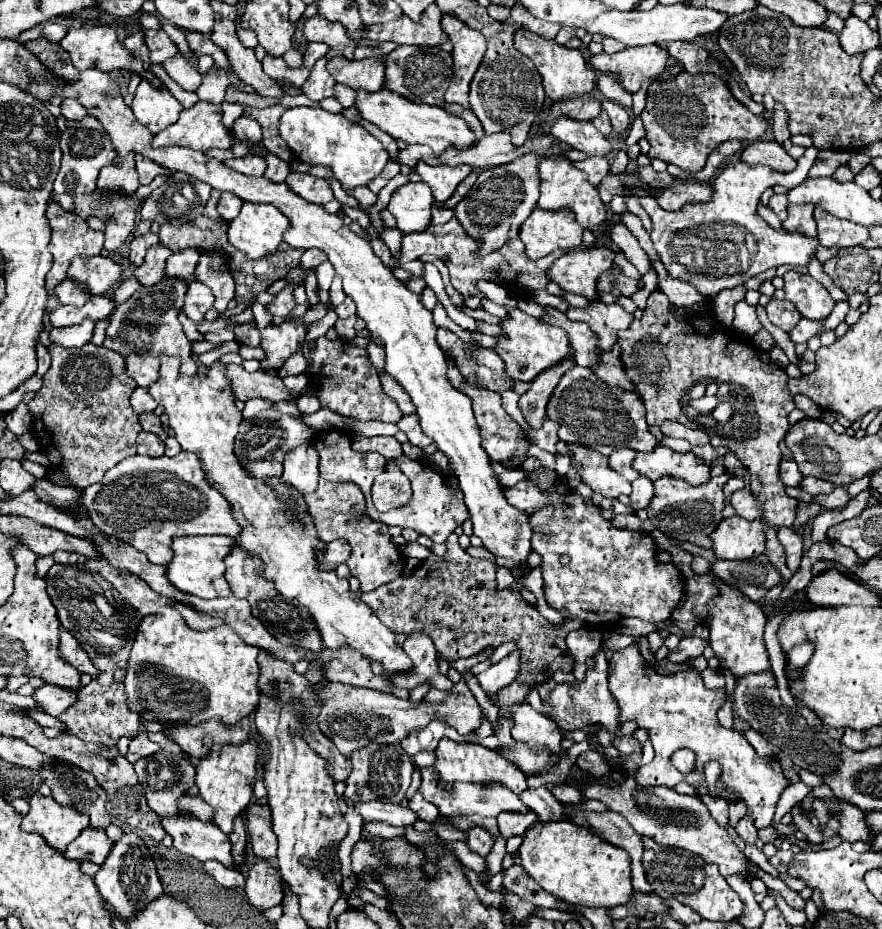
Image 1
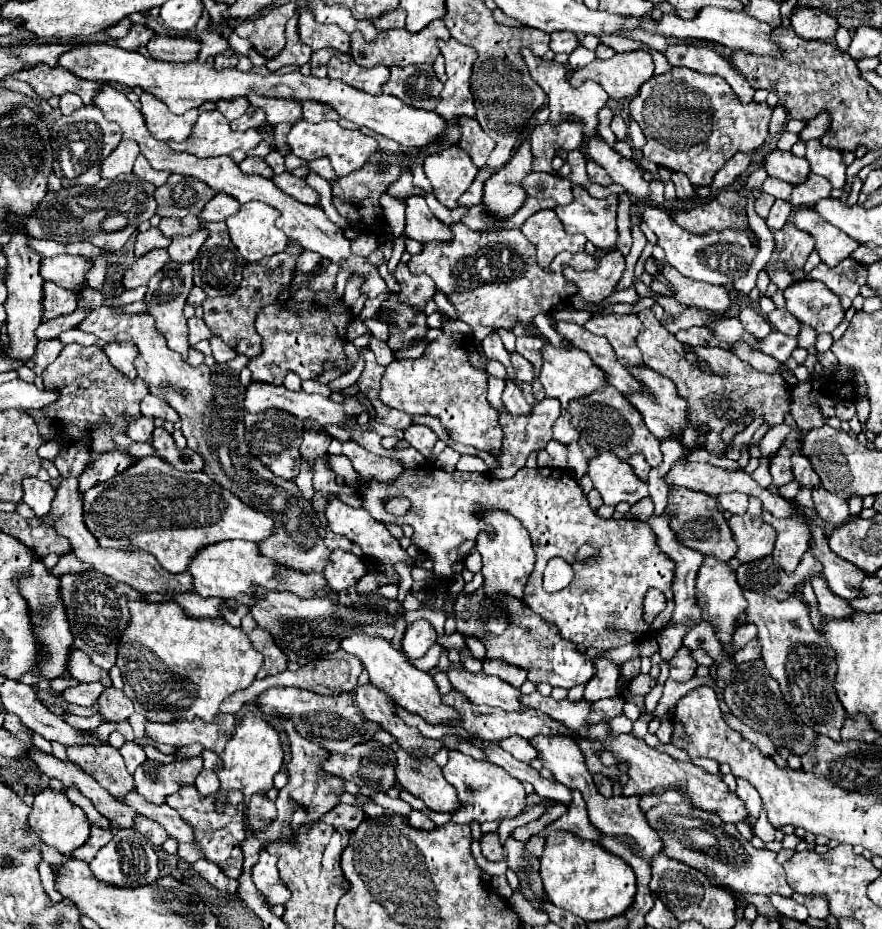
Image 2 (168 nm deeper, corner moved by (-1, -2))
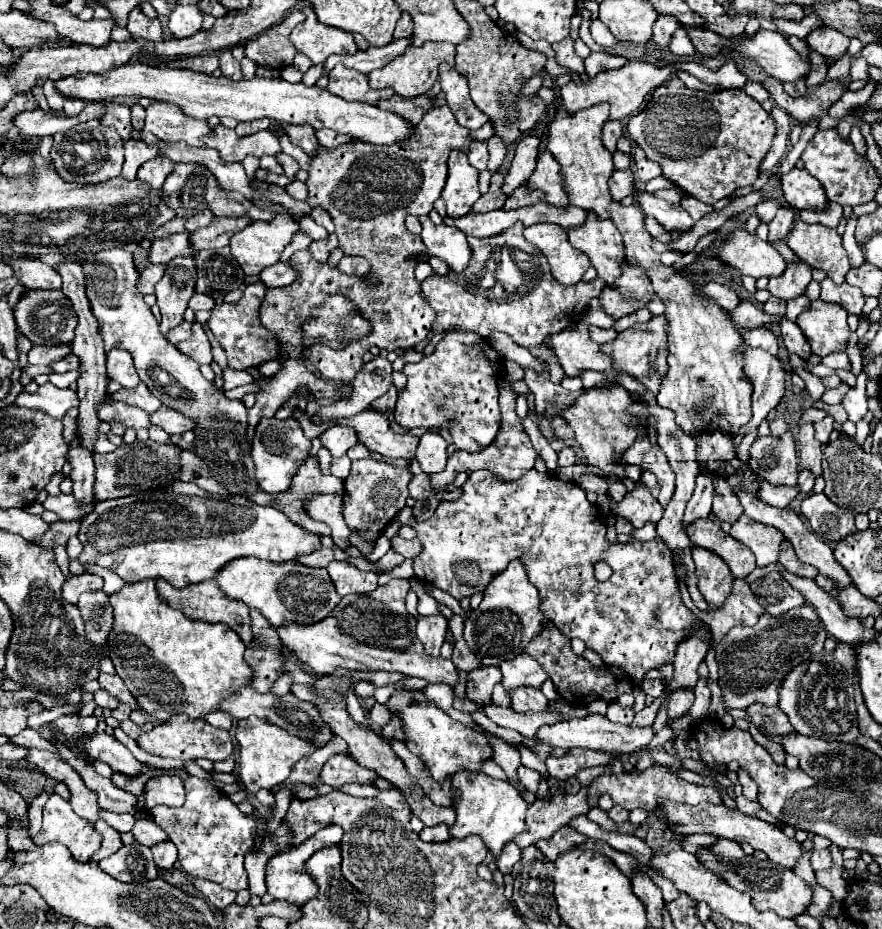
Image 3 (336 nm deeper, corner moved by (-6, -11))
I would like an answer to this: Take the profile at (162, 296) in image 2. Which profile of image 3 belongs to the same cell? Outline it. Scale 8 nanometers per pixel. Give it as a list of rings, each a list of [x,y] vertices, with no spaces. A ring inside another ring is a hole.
[[[174,258],[166,264],[164,278],[156,284],[156,298],[162,312],[160,332],[166,334],[184,320],[184,310],[194,294],[196,284],[196,262],[194,258]]]

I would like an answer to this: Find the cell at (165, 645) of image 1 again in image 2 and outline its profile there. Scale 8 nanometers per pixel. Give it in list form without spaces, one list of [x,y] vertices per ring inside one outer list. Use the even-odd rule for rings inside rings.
[[[131,601],[129,611],[131,623],[117,647],[117,667],[125,683],[123,693],[147,721],[191,721],[195,715],[203,721],[215,721],[221,703],[255,681],[263,657],[251,649],[247,635],[227,621],[189,619],[175,601]]]

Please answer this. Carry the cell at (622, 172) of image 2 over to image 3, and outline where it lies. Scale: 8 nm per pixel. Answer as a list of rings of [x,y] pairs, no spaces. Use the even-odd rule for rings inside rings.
[[[642,192],[638,196],[638,202],[640,202],[642,212],[654,216],[668,232],[674,232],[676,230],[680,234],[686,234],[696,224],[682,206],[678,206],[678,204],[674,206],[674,204],[664,202],[664,200],[658,200],[658,198],[654,198],[648,192]]]

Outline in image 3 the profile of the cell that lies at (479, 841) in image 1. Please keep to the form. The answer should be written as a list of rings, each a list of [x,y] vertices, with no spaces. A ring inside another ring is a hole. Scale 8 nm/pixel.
[[[510,842],[508,846],[504,846],[504,850],[502,850],[500,858],[498,858],[498,870],[500,870],[502,874],[510,874],[510,872],[512,872],[512,866],[514,866],[520,858],[522,858],[522,850],[520,850],[514,842]]]

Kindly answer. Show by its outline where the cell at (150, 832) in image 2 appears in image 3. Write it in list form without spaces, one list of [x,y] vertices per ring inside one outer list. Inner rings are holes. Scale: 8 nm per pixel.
[[[160,842],[156,846],[152,846],[152,854],[154,854],[154,862],[158,868],[162,870],[170,870],[176,864],[176,846],[172,846],[172,842]]]

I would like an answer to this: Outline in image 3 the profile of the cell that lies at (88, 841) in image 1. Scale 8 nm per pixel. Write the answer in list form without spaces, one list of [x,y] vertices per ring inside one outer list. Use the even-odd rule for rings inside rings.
[[[102,819],[95,823],[95,829],[101,829],[102,832],[102,846],[100,850],[94,854],[94,862],[102,860],[102,858],[108,858],[112,856],[114,852],[118,852],[122,848],[122,840],[120,840],[120,834],[110,828],[110,826]]]

